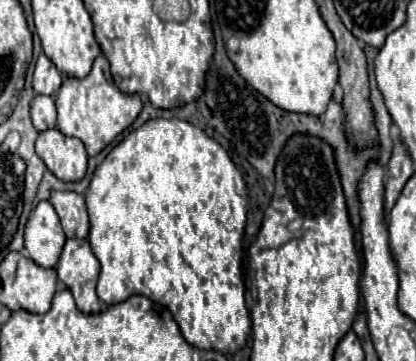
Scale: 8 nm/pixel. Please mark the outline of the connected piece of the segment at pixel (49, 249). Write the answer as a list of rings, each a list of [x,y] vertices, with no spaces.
[[[39,202],[25,226],[25,248],[31,260],[41,268],[55,268],[65,240],[51,202]]]

